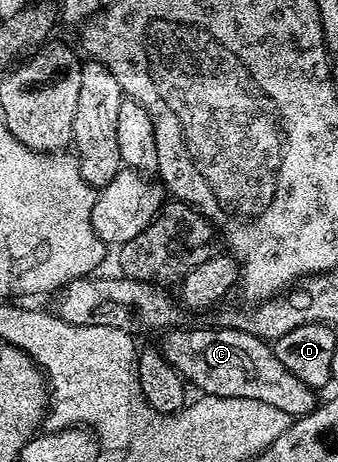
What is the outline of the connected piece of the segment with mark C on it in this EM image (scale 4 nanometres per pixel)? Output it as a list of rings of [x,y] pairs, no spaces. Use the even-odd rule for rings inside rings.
[[[188,328],[165,330],[161,334],[162,341],[158,343],[158,347],[163,358],[190,385],[192,383],[200,389],[201,394],[262,401],[283,410],[292,419],[302,418],[314,411],[318,404],[317,392],[284,368],[267,340],[248,334],[247,331],[230,328]]]

